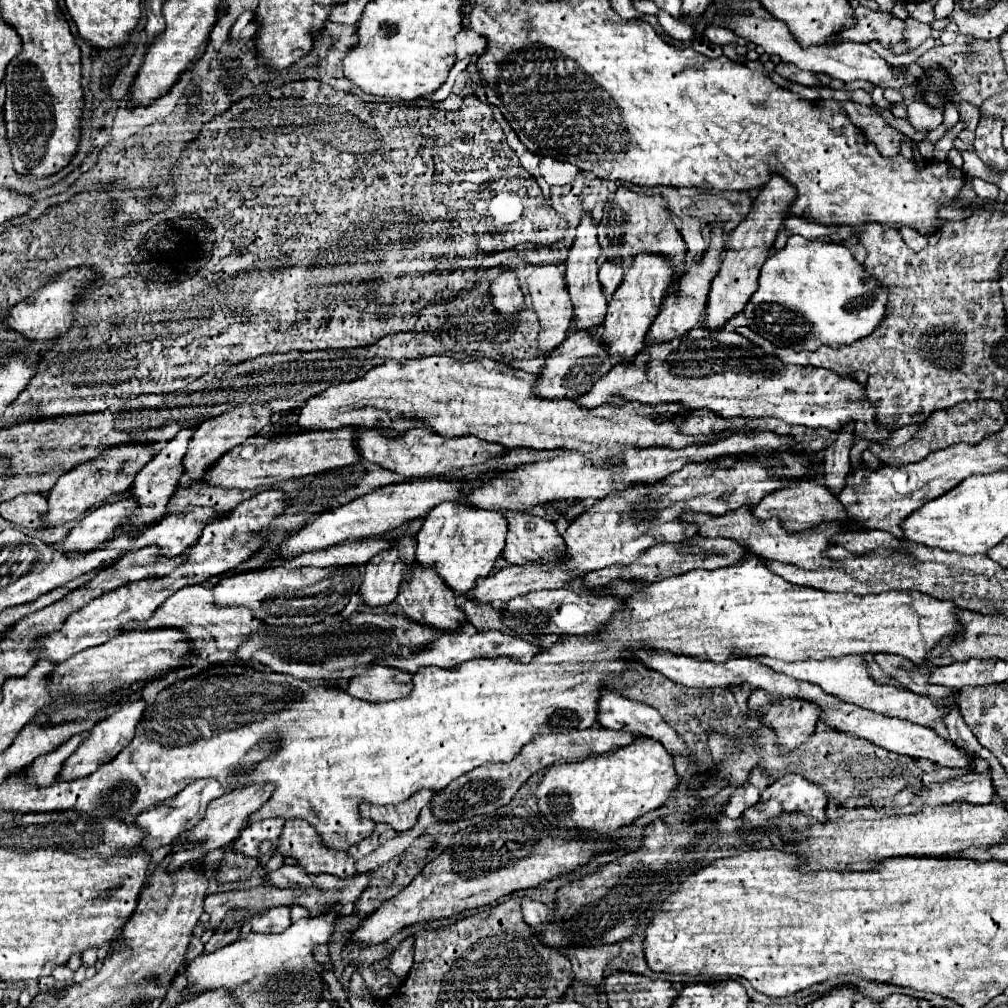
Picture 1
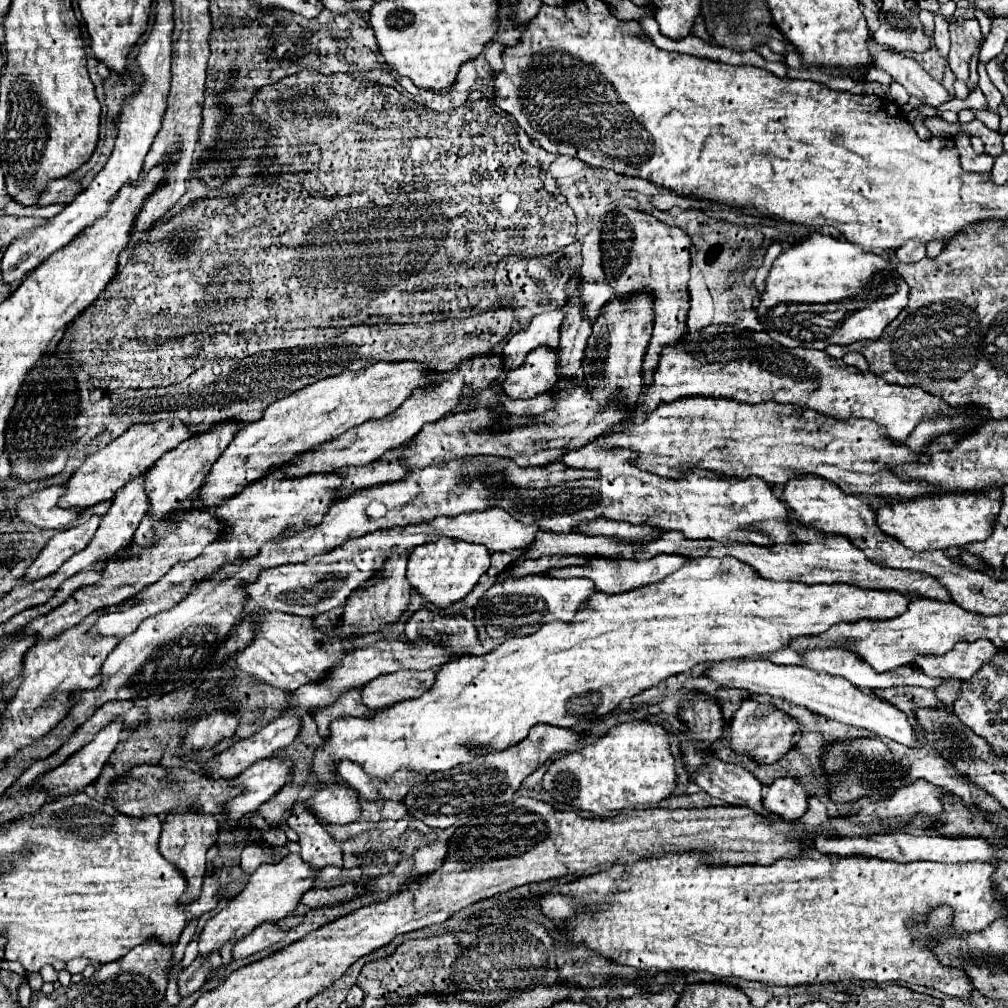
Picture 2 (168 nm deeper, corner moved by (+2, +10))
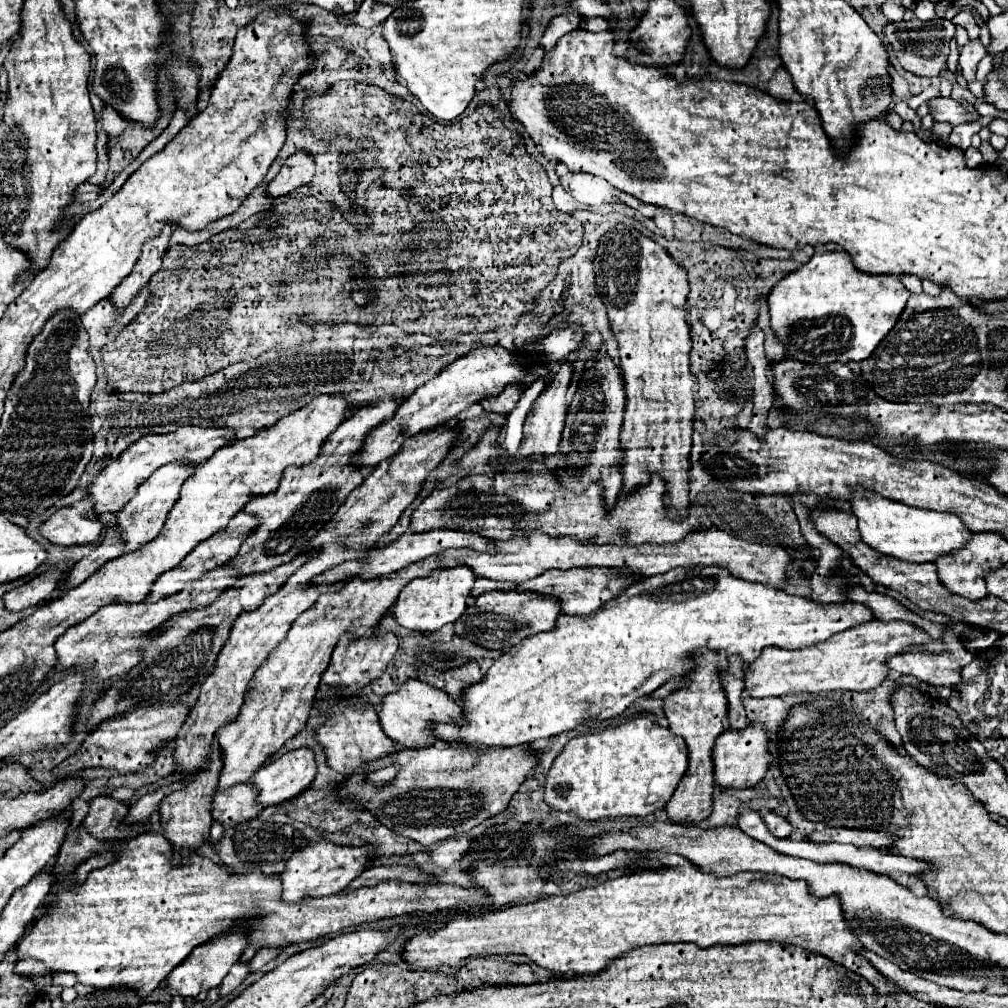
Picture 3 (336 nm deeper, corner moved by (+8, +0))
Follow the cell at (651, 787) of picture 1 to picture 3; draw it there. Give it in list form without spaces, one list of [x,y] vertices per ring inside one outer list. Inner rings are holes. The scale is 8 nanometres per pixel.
[[[639,717],[617,727],[609,727],[597,735],[583,735],[571,739],[563,747],[561,755],[555,759],[553,767],[549,769],[545,783],[545,803],[549,807],[573,813],[587,821],[625,815],[647,817],[655,809],[665,807],[685,771],[687,771],[687,743],[679,735],[673,735],[667,727],[661,727],[659,723],[647,717]]]

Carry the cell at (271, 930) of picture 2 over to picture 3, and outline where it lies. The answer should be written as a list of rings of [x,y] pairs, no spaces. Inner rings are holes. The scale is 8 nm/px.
[[[239,961],[231,967],[231,971],[227,973],[227,977],[223,979],[223,983],[219,987],[219,997],[229,995],[235,987],[241,985],[241,981],[247,977],[247,967],[249,967],[247,963],[239,963]]]

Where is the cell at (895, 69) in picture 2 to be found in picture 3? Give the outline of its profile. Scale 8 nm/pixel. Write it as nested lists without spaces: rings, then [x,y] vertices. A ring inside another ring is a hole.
[[[937,97],[931,99],[931,115],[935,121],[945,121],[951,125],[963,125],[963,123],[971,123],[977,119],[975,113],[967,111],[963,105],[955,103],[953,99],[945,99],[945,97]]]

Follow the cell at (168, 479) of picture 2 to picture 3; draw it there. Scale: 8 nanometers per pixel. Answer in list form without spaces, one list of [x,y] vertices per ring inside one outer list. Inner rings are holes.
[[[173,463],[169,467],[157,469],[137,489],[137,495],[131,499],[131,503],[127,503],[121,509],[121,513],[117,513],[117,527],[119,527],[121,539],[125,543],[125,553],[137,551],[139,547],[143,547],[145,543],[149,543],[149,541],[155,539],[155,535],[163,529],[163,523],[167,519],[167,513],[173,507],[173,503],[177,501],[177,495],[181,491],[181,485],[185,483],[185,479],[189,475],[193,475],[193,467],[181,467],[181,463]]]

